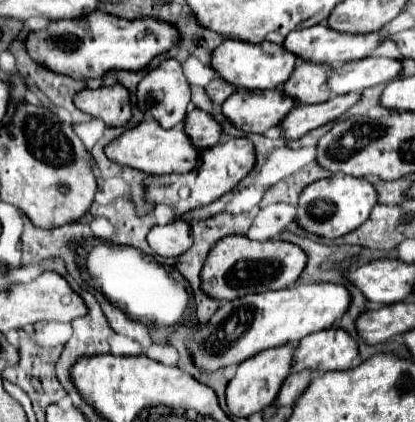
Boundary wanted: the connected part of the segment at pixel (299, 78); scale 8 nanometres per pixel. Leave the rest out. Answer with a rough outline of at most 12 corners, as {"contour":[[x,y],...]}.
{"contour":[[296,63],[280,89],[300,103],[330,99],[328,67]]}

